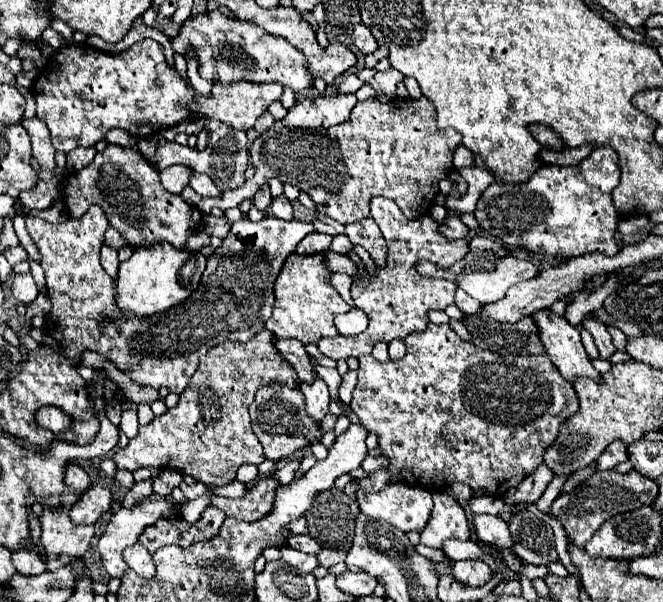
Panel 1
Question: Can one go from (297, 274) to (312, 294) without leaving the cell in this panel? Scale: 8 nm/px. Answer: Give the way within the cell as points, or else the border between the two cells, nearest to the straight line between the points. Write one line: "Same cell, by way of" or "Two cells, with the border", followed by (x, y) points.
Same cell, by way of (312, 292)

